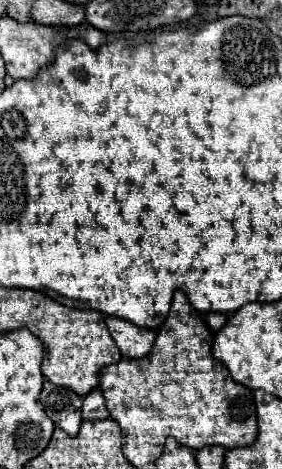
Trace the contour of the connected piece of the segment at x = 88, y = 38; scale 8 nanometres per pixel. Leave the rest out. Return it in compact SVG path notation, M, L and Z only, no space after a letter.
M84 25L84 41L86 41L86 43L90 43L92 47L98 47L98 45L102 45L102 43L104 43L104 35L102 35L100 31L96 31L96 29L92 29L92 27Z

